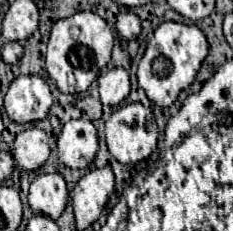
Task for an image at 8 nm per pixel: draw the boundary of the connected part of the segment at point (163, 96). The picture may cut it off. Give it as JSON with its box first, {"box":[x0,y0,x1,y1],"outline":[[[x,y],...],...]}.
{"box":[137,21,209,109],"outline":[[[173,21],[161,23],[155,29],[155,35],[151,43],[147,45],[145,55],[139,63],[139,69],[137,69],[139,87],[145,91],[145,95],[149,97],[153,105],[163,107],[163,109],[171,107],[175,99],[179,97],[179,93],[195,81],[197,71],[203,59],[207,57],[207,51],[209,51],[209,43],[199,27],[185,25],[185,23],[173,23]]]}

